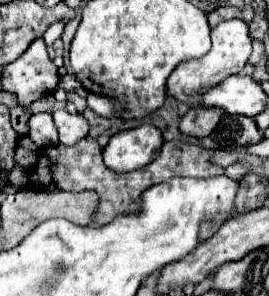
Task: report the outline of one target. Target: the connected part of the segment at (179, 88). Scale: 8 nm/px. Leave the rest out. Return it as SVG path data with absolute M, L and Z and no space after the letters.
M228 19L228 21L218 23L212 29L212 49L208 51L208 55L200 57L200 59L182 61L172 71L172 75L168 77L168 83L166 83L168 95L176 97L182 103L190 103L192 107L200 105L202 91L206 91L214 83L220 83L222 79L226 79L234 73L240 73L244 69L250 53L252 53L252 43L250 43L250 35L248 35L248 23L244 19Z

